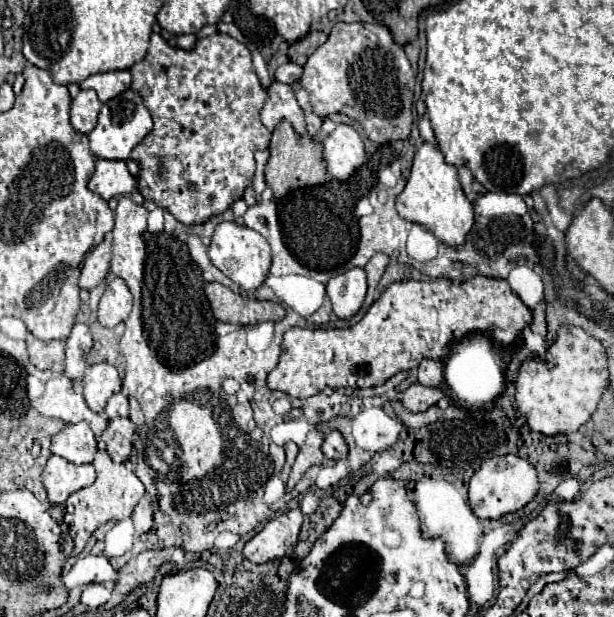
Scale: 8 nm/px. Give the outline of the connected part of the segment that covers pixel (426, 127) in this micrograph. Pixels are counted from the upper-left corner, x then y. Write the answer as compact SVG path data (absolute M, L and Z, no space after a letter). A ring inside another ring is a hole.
M428 115L420 117L418 129L420 129L420 137L422 137L426 143L434 143L434 147L438 147L436 137L434 137L434 131L432 131L432 125L430 125L430 121L428 121Z

